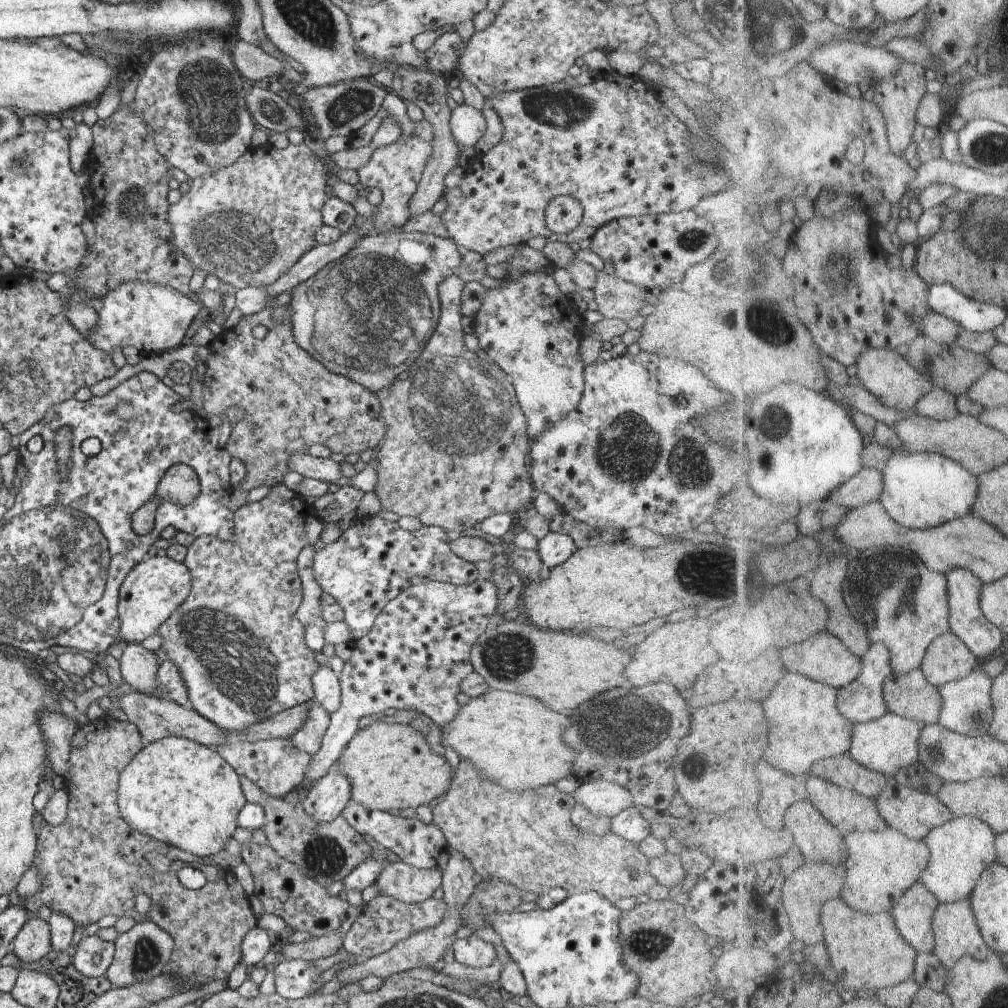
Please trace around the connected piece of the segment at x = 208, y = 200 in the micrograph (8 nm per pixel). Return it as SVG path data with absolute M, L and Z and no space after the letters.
M270 144L261 145L246 151L238 160L229 167L221 168L209 177L189 180L190 191L182 195L178 203L170 204L168 220L173 232L174 244L189 258L194 264L194 268L201 268L206 272L214 274L218 280L226 284L232 284L234 288L243 289L246 287L267 287L276 282L284 273L287 273L291 267L299 263L299 258L312 250L317 245L315 234L323 225L321 210L323 204L330 198L330 188L328 185L328 171L324 161L318 157L306 144L288 145L286 148L279 149L270 146Z

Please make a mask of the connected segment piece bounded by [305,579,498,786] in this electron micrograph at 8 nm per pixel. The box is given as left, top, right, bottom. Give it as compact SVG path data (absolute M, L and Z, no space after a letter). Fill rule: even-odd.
M476 579L472 584L455 585L452 583L443 583L440 581L426 581L424 583L418 583L411 586L406 590L403 590L395 599L392 599L382 609L382 612L375 618L373 627L370 632L366 633L366 636L354 641L351 645L352 656L345 661L341 673L338 675L339 683L341 684L341 703L336 712L331 714L331 723L328 725L326 734L324 735L320 750L311 756L309 767L306 771L305 785L310 786L313 782L318 782L324 775L327 775L330 771L330 766L341 758L343 750L346 745L354 738L356 731L358 730L358 720L364 718L364 716L380 716L384 715L384 712L388 708L395 708L396 710L416 710L416 712L422 712L426 714L433 722L436 722L441 728L448 728L451 721L458 716L461 706L456 699L456 695L461 692L461 681L472 674L473 666L471 663L471 648L474 643L480 638L482 633L488 630L488 622L492 618L492 614L495 614L497 609L497 588L494 580Z

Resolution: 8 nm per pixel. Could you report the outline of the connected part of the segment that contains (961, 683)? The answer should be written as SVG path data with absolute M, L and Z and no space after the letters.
M977 668L969 677L941 686L941 691L946 697L941 723L946 728L968 736L981 737L989 735L997 717L997 708L993 699L994 685L995 679L990 676L990 672Z

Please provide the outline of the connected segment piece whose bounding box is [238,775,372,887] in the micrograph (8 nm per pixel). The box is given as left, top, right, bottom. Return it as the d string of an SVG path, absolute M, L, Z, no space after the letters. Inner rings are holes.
M239 775L238 779L246 801L262 805L264 809L266 822L262 829L269 845L282 858L297 864L306 876L316 879L322 886L328 887L333 882L344 880L353 868L371 855L370 845L341 814L329 823L318 822L305 811L302 803L290 804L283 798L265 794L258 784L245 775Z

